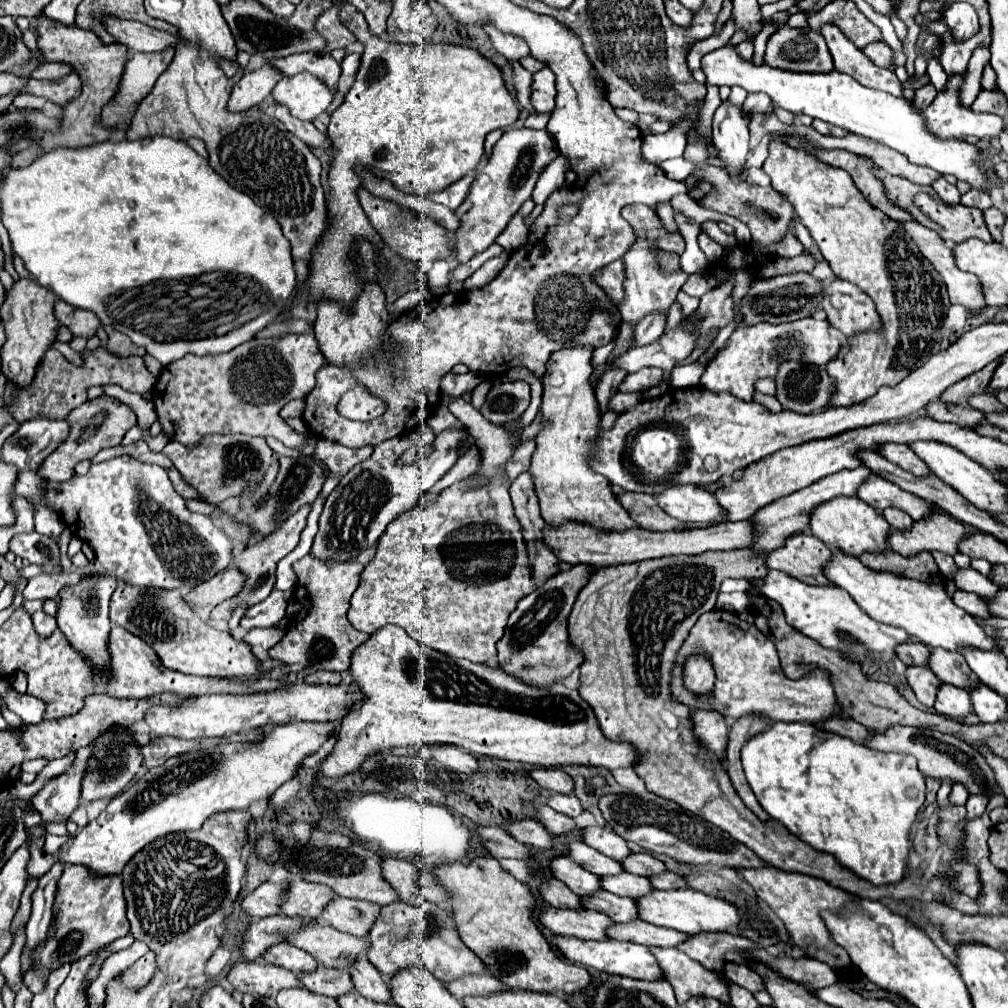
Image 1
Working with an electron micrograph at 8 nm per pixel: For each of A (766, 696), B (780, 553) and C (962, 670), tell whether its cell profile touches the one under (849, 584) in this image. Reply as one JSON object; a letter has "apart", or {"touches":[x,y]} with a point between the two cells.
{"A":"apart","B":{"touches":[822,568]},"C":{"touches":[944,648]}}

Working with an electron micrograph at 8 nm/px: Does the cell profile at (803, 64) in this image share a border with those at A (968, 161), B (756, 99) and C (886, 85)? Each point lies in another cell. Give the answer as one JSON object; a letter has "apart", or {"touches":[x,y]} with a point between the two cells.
{"A":{"touches":[795,70]},"B":"apart","C":{"touches":[827,48]}}

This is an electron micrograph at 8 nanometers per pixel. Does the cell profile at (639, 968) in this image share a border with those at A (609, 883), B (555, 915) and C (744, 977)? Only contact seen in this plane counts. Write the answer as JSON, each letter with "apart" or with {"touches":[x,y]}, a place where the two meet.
{"A":"apart","B":{"touches":[581,938]},"C":"apart"}

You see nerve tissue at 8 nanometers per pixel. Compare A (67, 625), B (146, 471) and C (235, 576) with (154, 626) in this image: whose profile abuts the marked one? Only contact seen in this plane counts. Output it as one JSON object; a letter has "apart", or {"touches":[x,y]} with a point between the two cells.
{"A":{"touches":[109,604]},"B":{"touches":[148,586]},"C":{"touches":[190,604]}}

